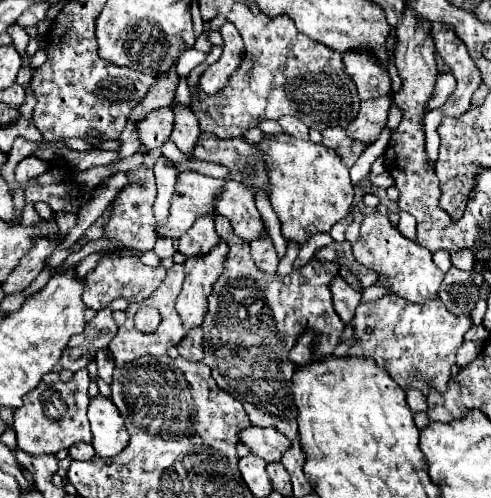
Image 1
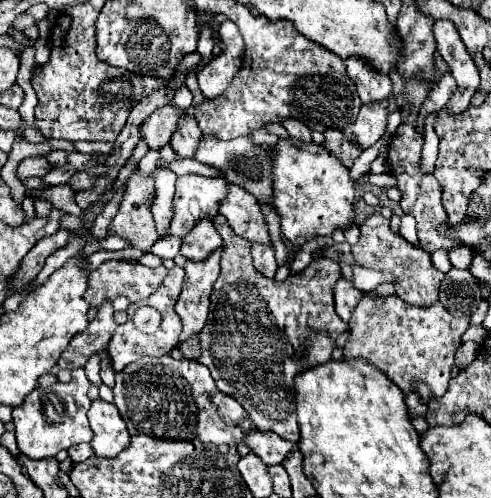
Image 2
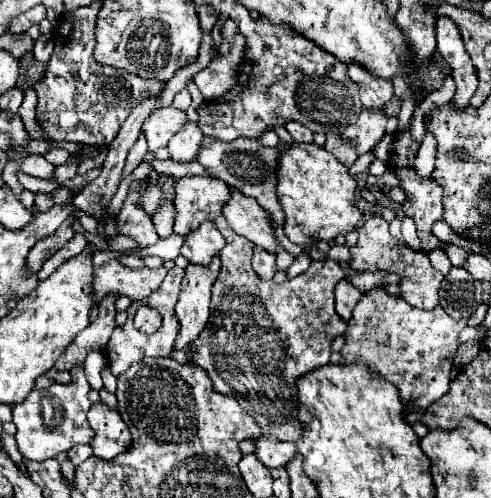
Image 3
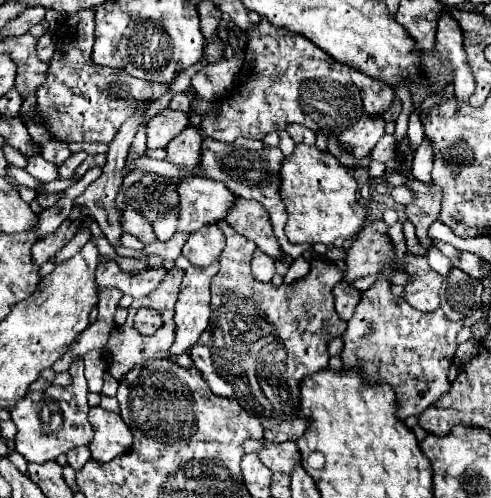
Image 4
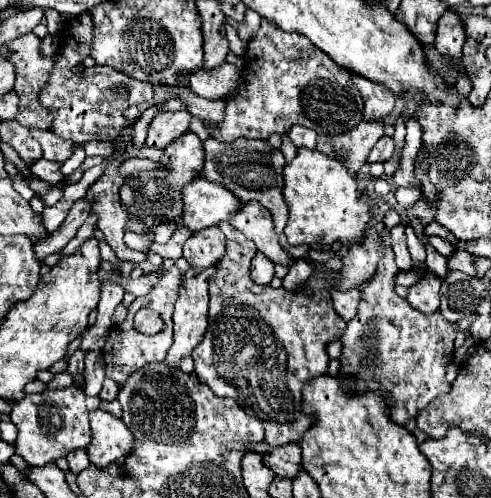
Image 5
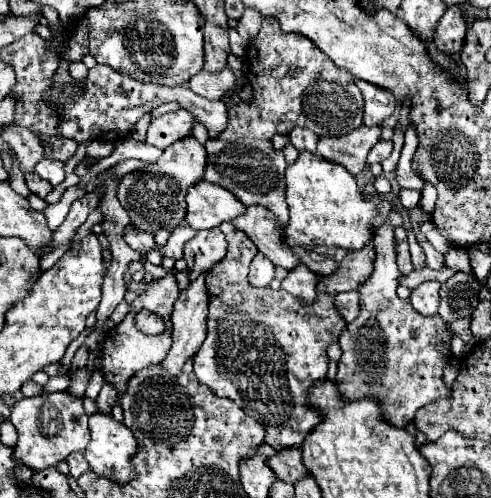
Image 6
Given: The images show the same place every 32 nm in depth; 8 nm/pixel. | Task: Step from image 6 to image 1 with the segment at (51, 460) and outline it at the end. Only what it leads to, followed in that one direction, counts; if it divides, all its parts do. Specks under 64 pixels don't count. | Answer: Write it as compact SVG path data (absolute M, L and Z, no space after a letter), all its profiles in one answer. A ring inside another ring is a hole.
M78 370L70 382L58 382L52 386L40 384L28 396L24 396L24 404L14 410L14 430L18 438L18 448L30 456L56 454L62 448L70 448L78 442L90 442L92 432L86 418L86 410L90 404L88 398L88 372Z

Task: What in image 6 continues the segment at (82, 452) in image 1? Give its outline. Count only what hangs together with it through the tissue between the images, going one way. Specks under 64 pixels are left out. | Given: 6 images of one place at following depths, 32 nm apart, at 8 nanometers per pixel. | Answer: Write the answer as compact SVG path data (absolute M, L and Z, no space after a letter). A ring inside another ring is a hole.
M80 452L68 456L66 462L68 462L68 466L70 466L70 472L68 472L70 478L80 478L80 476L88 470L88 462L84 460L84 454L80 454Z

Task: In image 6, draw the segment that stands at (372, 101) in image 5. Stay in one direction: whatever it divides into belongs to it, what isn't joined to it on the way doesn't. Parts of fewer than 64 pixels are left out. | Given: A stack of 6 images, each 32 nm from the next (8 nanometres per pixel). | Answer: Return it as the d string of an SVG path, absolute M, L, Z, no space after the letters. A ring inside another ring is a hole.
M356 80L356 86L362 90L366 108L364 108L364 124L380 126L396 106L396 98L390 92L384 92L372 84L364 84L364 80Z

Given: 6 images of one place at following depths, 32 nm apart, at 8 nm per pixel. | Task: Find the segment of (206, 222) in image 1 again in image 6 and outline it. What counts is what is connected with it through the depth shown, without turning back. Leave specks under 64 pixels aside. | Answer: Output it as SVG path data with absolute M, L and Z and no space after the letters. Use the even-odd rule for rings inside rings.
M220 228L198 232L192 240L184 246L184 260L190 268L190 278L194 274L208 272L216 262L220 262L226 254L226 240Z

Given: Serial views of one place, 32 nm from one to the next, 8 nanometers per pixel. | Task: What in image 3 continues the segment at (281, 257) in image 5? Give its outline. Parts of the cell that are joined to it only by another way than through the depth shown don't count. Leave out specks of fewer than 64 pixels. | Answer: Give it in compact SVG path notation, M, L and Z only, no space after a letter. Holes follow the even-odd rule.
M232 192L230 202L224 206L224 218L236 234L246 236L266 252L276 254L278 242L270 226L270 216L256 200Z

